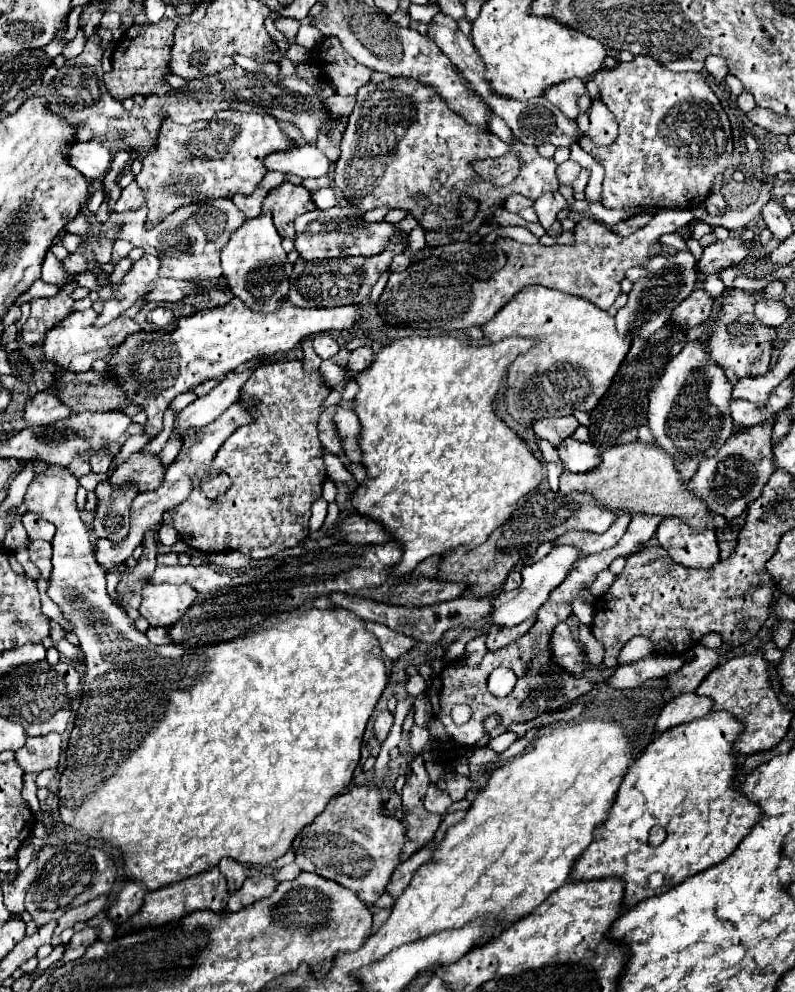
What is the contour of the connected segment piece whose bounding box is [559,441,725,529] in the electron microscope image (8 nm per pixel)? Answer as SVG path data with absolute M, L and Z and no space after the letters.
M633 441L627 445L617 445L601 453L601 463L587 473L561 473L561 493L569 491L589 491L595 499L603 501L607 507L625 513L647 513L663 517L681 517L687 525L695 529L717 529L725 525L723 515L713 515L705 507L699 495L689 491L689 481L683 481L669 453L661 451L655 443Z

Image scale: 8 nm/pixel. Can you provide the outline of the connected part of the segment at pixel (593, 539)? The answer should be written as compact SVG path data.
M619 515L619 519L601 535L597 533L585 533L585 531L569 531L569 535L561 535L555 539L555 545L573 545L577 543L577 547L583 549L585 555L591 555L591 553L599 553L603 549L609 549L613 545L619 543L619 539L625 535L625 529L631 521L631 515Z

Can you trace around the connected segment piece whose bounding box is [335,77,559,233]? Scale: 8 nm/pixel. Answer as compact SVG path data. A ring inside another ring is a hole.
M389 77L381 83L367 83L357 91L357 105L353 115L349 115L341 141L341 157L335 165L335 185L359 209L389 205L393 209L407 209L419 219L423 229L445 231L449 227L461 227L463 231L475 233L511 193L527 195L533 201L545 193L555 193L559 189L555 169L557 163L541 157L535 147L525 147L517 139L505 143L497 135L477 131L477 127L465 123L437 95L435 87L413 77ZM507 151L517 151L523 163L521 173L509 185L497 187L475 173L473 161L497 159ZM417 193L425 193L429 203L413 203L411 195ZM461 195L479 201L479 211L485 211L485 215L477 213L473 221L465 221L459 209Z

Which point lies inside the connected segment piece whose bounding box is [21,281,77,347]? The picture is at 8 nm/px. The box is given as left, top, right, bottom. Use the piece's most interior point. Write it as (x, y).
(46, 312)

